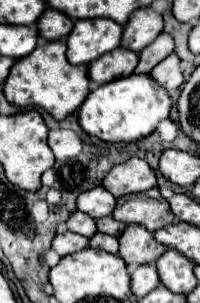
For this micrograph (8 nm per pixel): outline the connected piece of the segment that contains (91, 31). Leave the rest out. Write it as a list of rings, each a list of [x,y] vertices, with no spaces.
[[[108,18],[76,20],[72,32],[66,38],[70,64],[90,64],[98,56],[120,46],[122,26]]]

